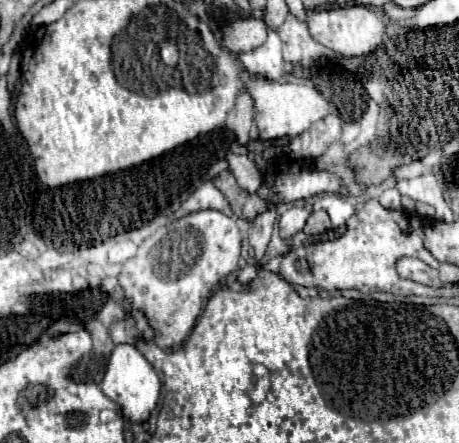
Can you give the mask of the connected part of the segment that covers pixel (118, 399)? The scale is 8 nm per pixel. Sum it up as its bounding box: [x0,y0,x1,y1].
[100,344,160,424]

